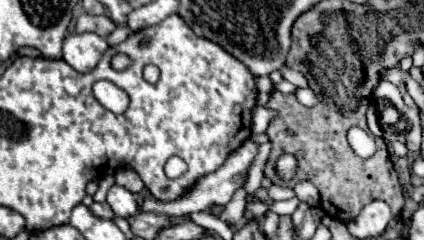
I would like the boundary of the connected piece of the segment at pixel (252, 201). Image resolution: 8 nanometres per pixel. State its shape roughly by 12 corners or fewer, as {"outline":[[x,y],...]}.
{"outline":[[256,193],[246,195],[246,221],[262,223],[270,205]]}

